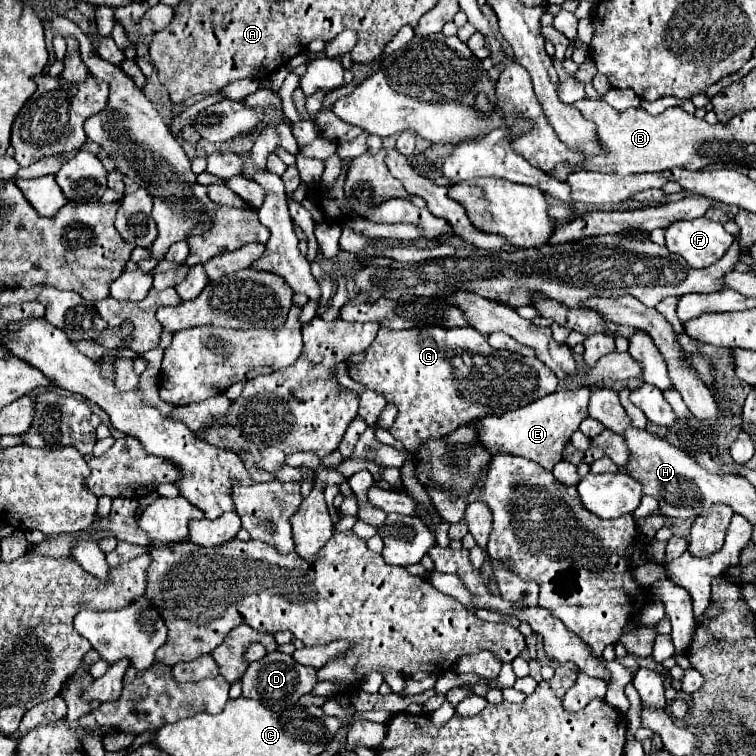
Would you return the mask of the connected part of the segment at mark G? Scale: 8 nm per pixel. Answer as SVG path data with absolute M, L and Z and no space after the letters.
M423 326L397 332L379 328L377 338L365 350L365 360L357 364L357 370L353 370L351 378L361 382L369 390L383 394L387 402L393 402L397 406L397 418L389 428L389 432L409 452L417 452L423 442L433 438L443 438L475 418L487 414L503 414L507 410L527 406L529 402L555 392L559 384L557 376L537 358L527 358L509 350L495 350L487 344L487 338L471 326L465 328Z

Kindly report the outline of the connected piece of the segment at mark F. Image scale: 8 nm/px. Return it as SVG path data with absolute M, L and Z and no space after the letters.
M709 218L673 222L665 228L665 238L669 252L681 254L695 268L711 266L733 244L733 236L725 232L723 224Z

